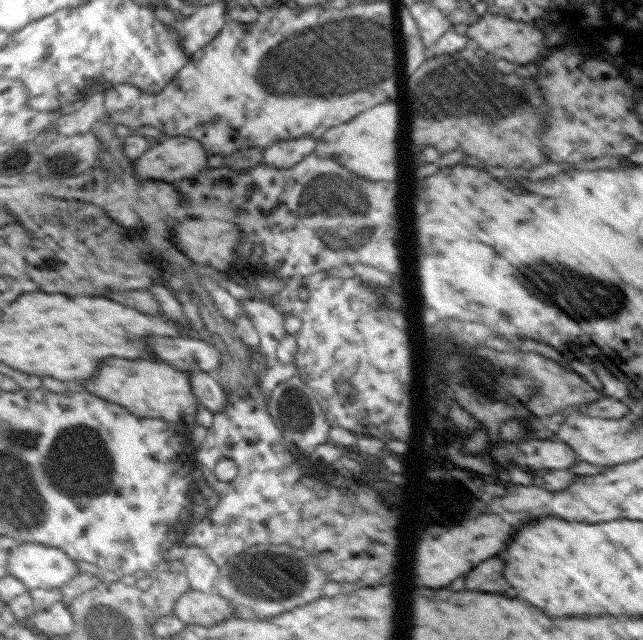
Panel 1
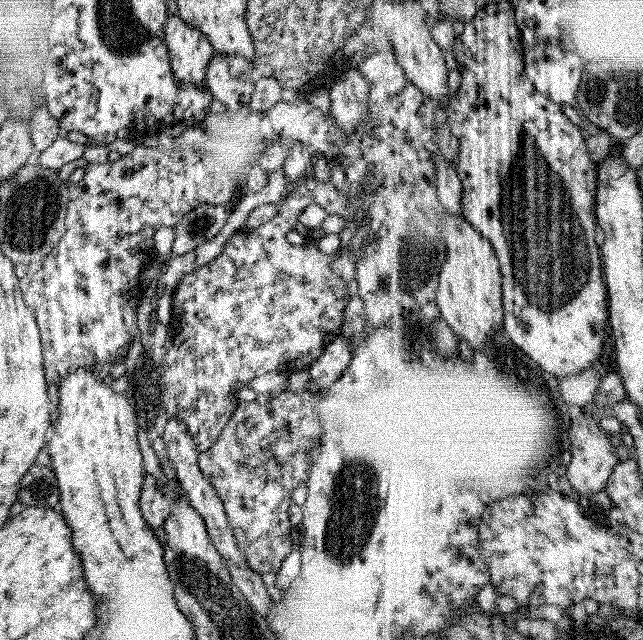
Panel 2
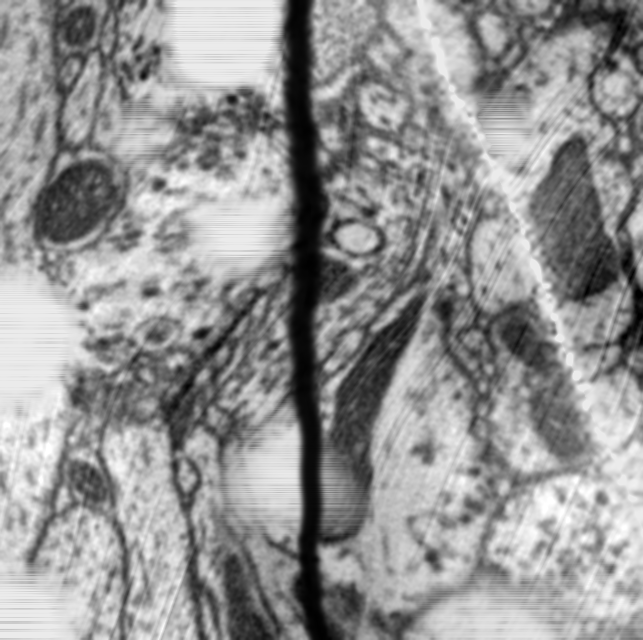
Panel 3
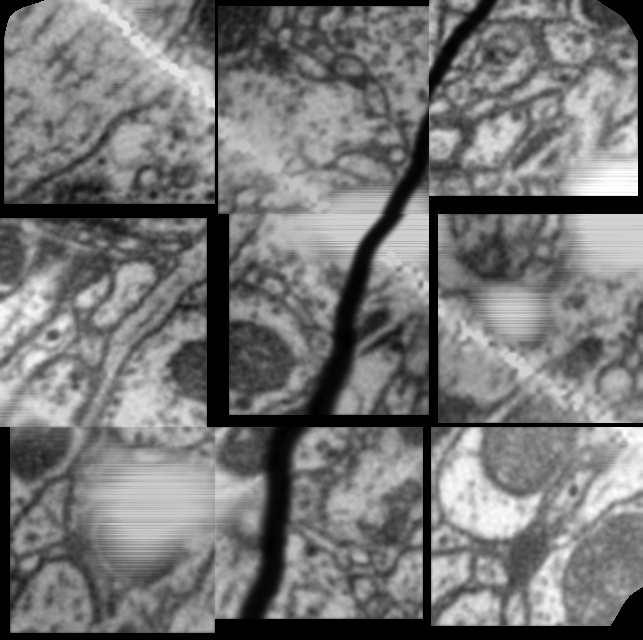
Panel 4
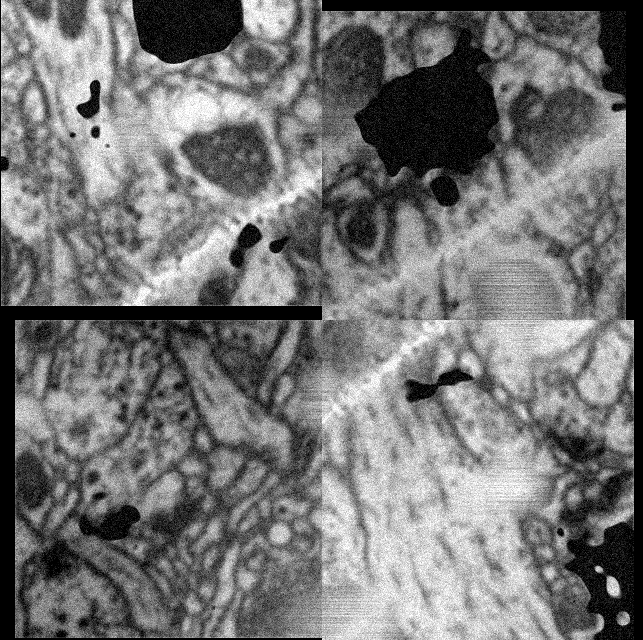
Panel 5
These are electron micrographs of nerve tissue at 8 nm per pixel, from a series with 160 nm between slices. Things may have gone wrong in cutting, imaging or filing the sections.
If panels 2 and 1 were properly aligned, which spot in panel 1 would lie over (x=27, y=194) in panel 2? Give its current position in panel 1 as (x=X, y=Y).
(x=231, y=585)

